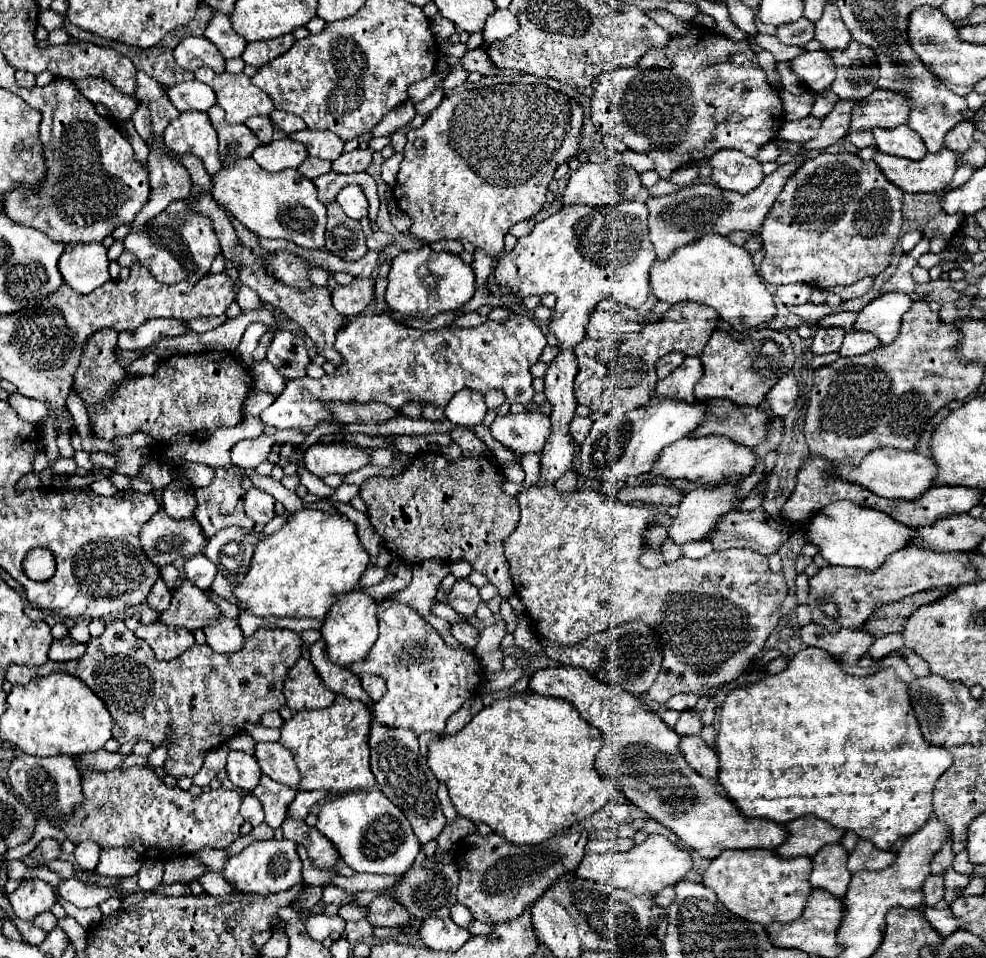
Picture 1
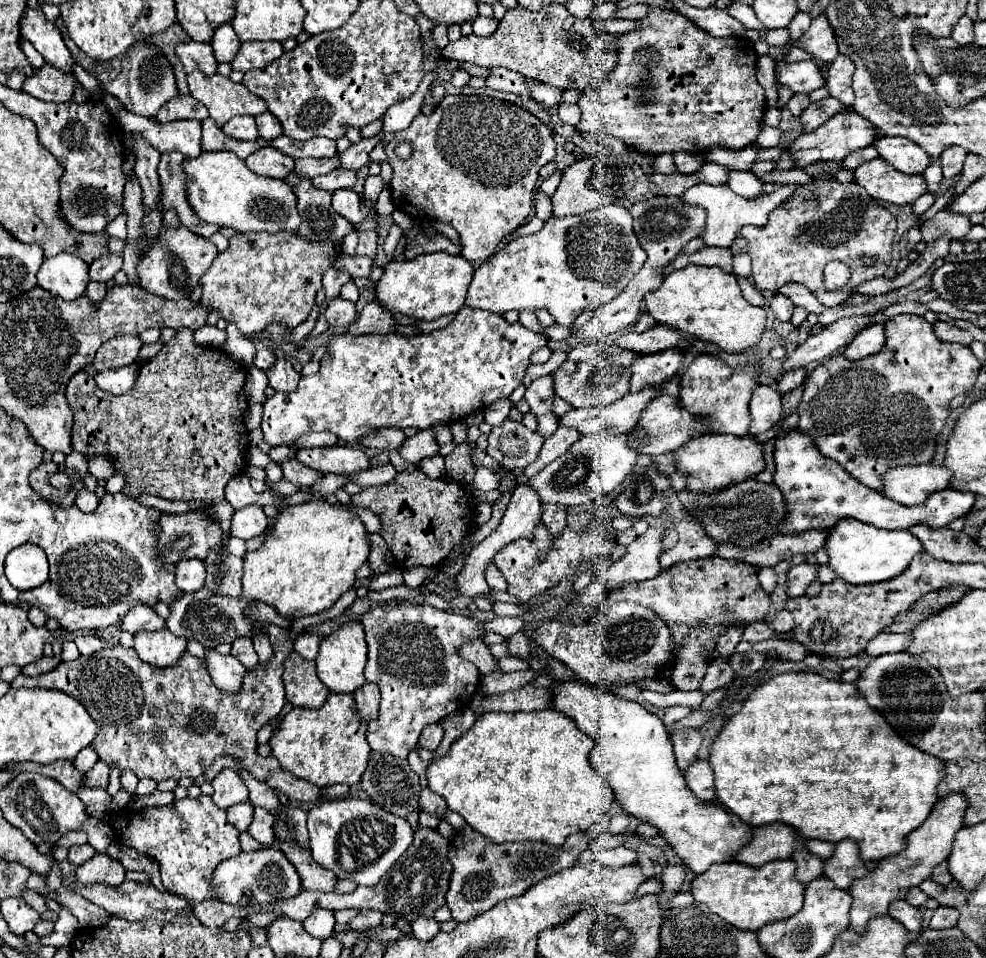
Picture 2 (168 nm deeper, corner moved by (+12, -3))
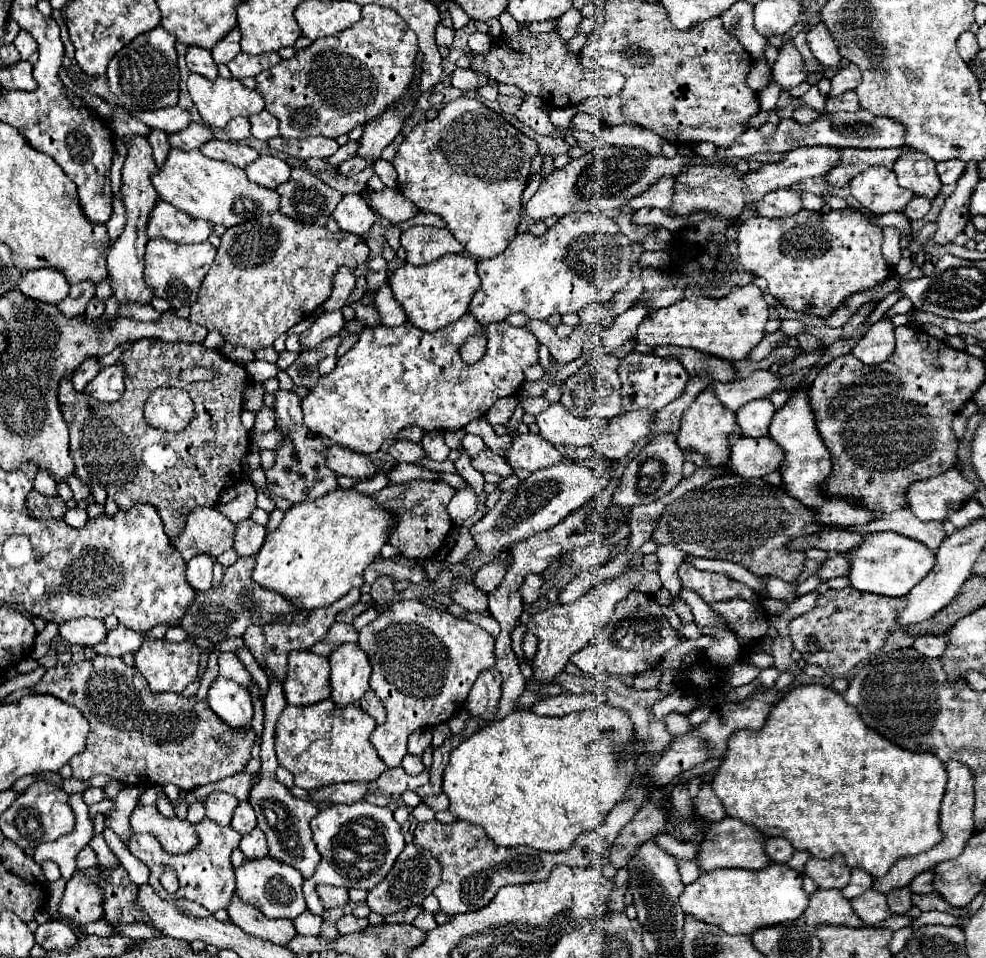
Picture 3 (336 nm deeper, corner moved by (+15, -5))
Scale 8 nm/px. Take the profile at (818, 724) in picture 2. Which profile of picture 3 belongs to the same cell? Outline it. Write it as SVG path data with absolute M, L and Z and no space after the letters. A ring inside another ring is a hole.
M801 685L797 689L793 689L791 693L787 693L773 709L771 715L765 721L765 727L761 731L737 731L731 739L729 739L729 749L725 753L725 759L719 767L719 773L713 779L715 787L715 795L719 797L719 801L725 807L725 813L729 817L741 819L747 825L757 827L763 835L771 837L771 835L779 835L791 841L791 845L797 851L809 851L813 857L817 859L831 859L837 853L843 853L845 857L845 865L849 865L851 869L863 869L867 871L871 877L883 877L889 873L891 865L897 859L909 857L909 855L919 855L929 851L931 847L935 847L937 843L941 843L943 833L939 829L939 807L945 795L945 787L947 787L947 771L943 761L939 761L935 755L931 753L913 753L913 751L905 751L901 747L895 747L893 743L889 743L887 739L883 739L879 733L871 731L861 717L857 715L857 711L847 705L843 701L843 697L827 687L821 685Z

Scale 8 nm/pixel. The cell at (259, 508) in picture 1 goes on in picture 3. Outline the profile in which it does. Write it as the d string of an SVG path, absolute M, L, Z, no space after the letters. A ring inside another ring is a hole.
M245 519L237 523L237 535L235 535L235 545L233 549L237 551L239 557L253 557L259 553L263 541L265 541L265 527L253 523L251 519Z

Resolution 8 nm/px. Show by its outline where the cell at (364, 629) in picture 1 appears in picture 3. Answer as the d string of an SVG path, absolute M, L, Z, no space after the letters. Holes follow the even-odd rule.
M357 643L341 645L329 657L331 663L331 699L337 707L357 703L369 691L371 663Z

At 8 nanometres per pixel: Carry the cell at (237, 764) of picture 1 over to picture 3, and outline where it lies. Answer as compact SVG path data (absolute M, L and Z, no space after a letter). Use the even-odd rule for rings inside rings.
M213 793L205 803L205 815L217 825L229 825L237 803L237 797L229 793Z

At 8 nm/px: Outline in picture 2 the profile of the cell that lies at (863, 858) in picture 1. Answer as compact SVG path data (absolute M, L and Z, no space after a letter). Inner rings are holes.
M844 839L836 845L836 851L830 859L826 859L824 875L834 881L836 887L848 889L854 879L864 877L864 861L860 859L860 851L852 839Z

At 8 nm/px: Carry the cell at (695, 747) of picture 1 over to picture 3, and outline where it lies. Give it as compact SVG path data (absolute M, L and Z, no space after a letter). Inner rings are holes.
M709 783L701 785L701 791L697 795L697 811L701 815L701 819L705 819L707 823L717 823L721 819L725 819L725 811L721 801L715 797L713 789Z

